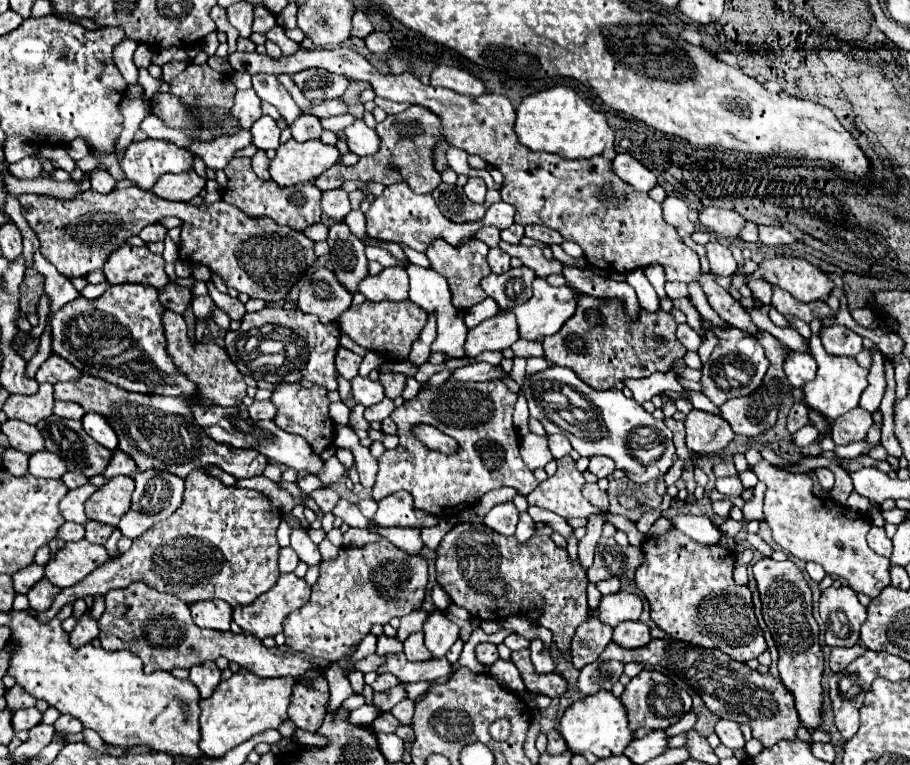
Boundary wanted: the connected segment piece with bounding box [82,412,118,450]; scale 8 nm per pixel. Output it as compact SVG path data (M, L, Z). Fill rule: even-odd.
M88 412L84 418L82 418L82 424L84 424L84 430L102 446L114 450L118 448L118 436L114 432L114 428L110 426L110 422L104 418L104 416L98 416L98 412Z

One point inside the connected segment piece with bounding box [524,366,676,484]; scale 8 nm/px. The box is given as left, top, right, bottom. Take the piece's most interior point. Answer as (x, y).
(605, 422)

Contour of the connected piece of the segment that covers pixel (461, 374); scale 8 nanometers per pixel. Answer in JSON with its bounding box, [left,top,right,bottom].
[450,362,510,382]

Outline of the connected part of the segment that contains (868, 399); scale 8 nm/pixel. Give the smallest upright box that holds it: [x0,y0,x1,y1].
[860,349,886,412]

